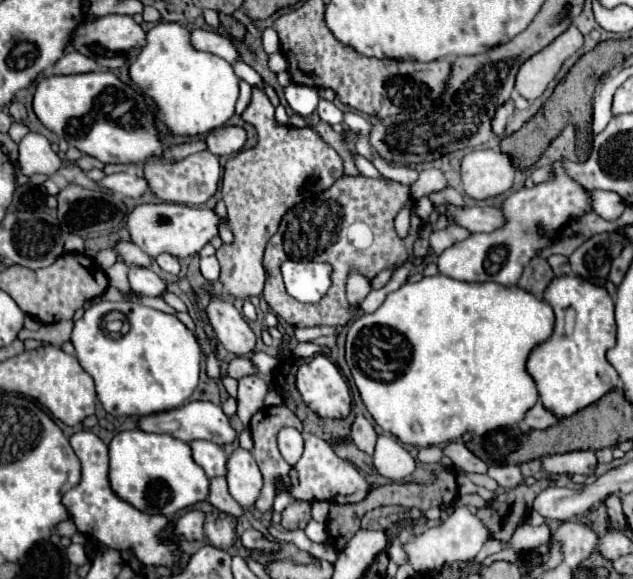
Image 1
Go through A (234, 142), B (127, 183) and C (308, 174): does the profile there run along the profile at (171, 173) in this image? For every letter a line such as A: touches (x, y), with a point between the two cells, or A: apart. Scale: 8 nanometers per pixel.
A: touches (213, 153)
B: touches (146, 179)
C: touches (220, 177)

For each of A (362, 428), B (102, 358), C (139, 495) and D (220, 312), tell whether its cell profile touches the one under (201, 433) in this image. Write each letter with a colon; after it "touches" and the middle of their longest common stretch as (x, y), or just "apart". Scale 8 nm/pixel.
A: apart
B: touches (167, 410)
C: touches (164, 433)
D: apart

